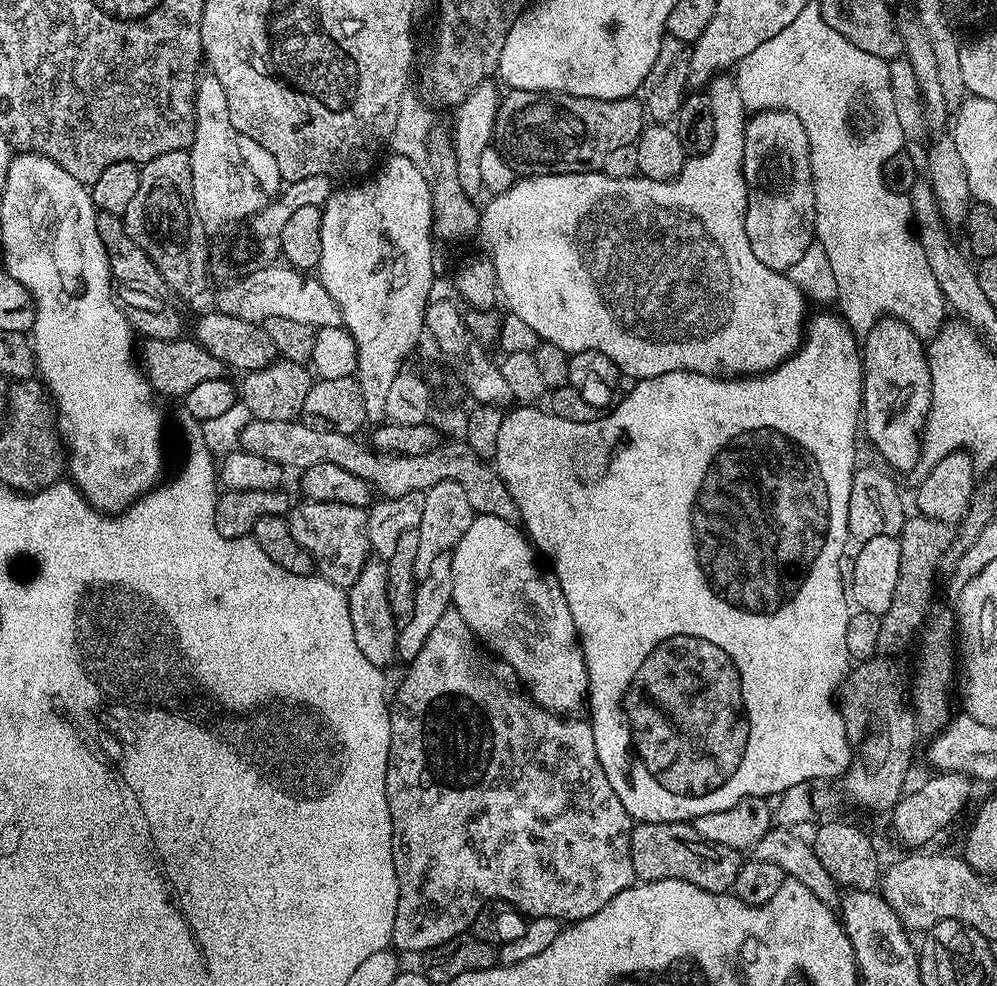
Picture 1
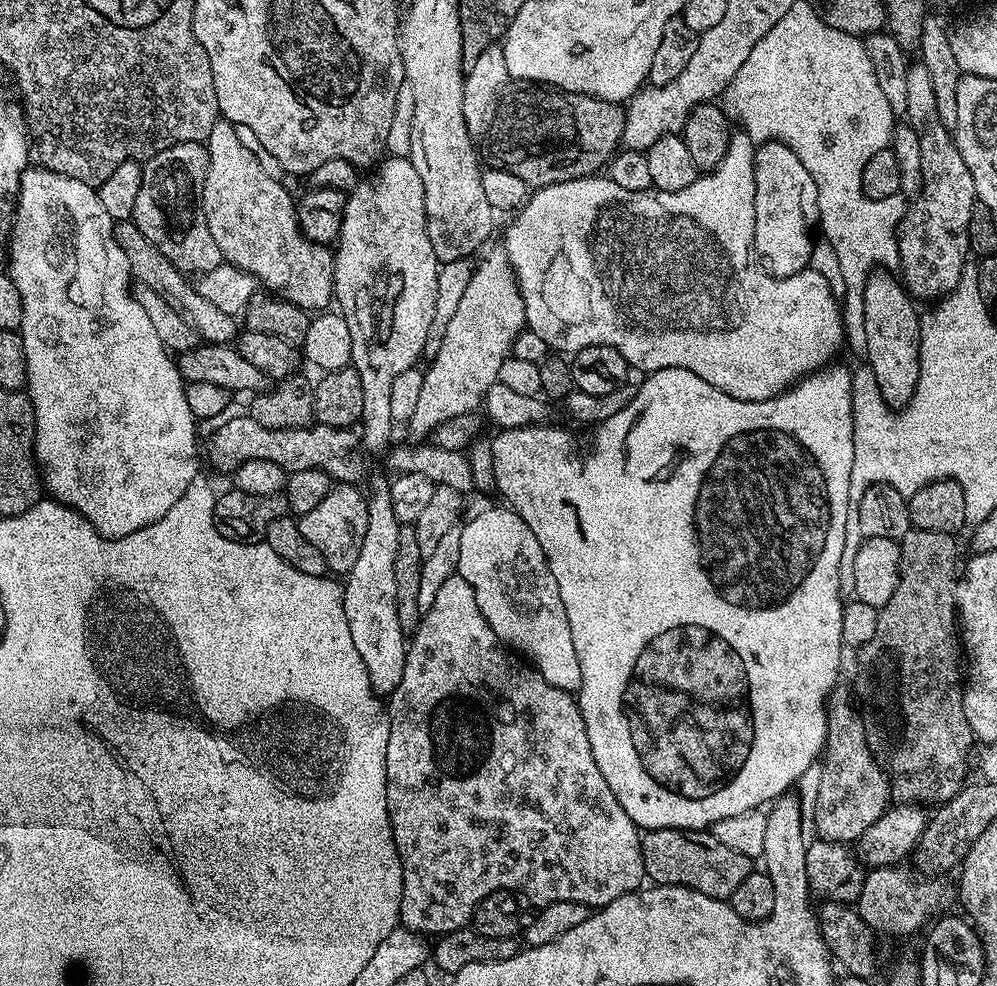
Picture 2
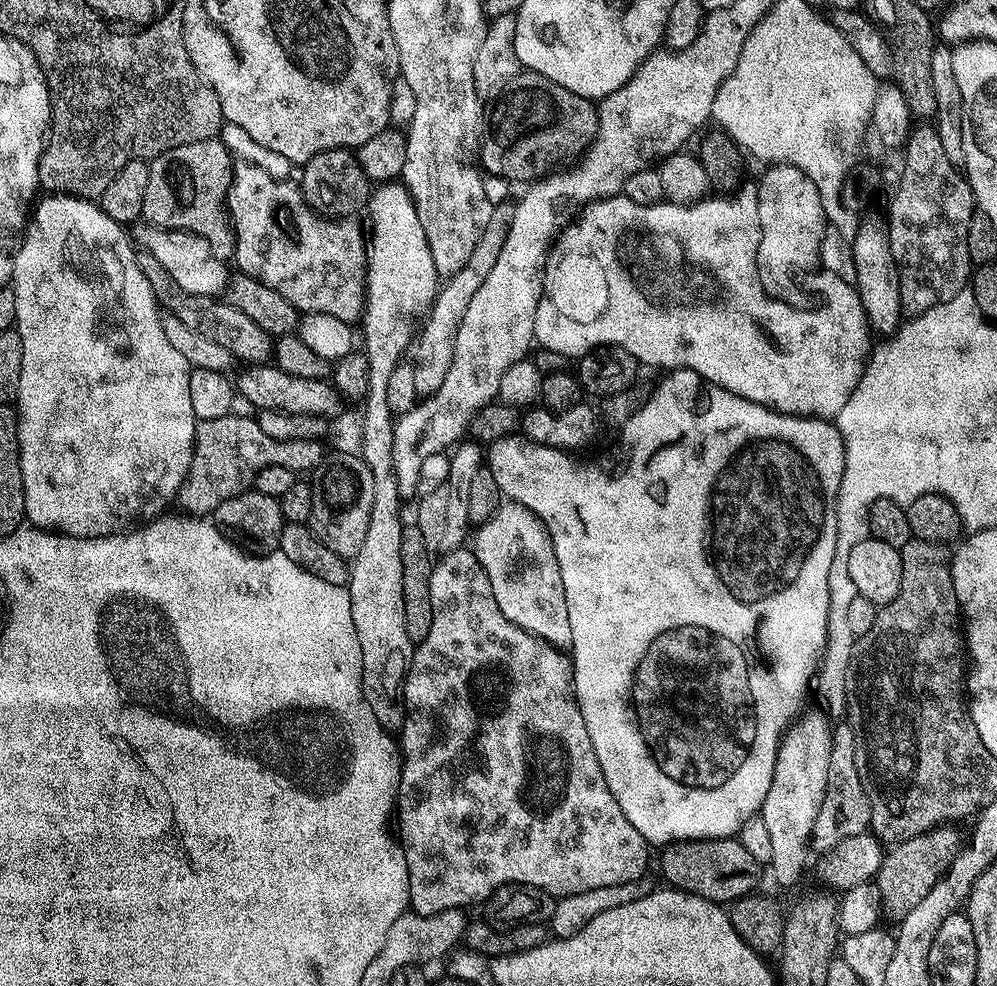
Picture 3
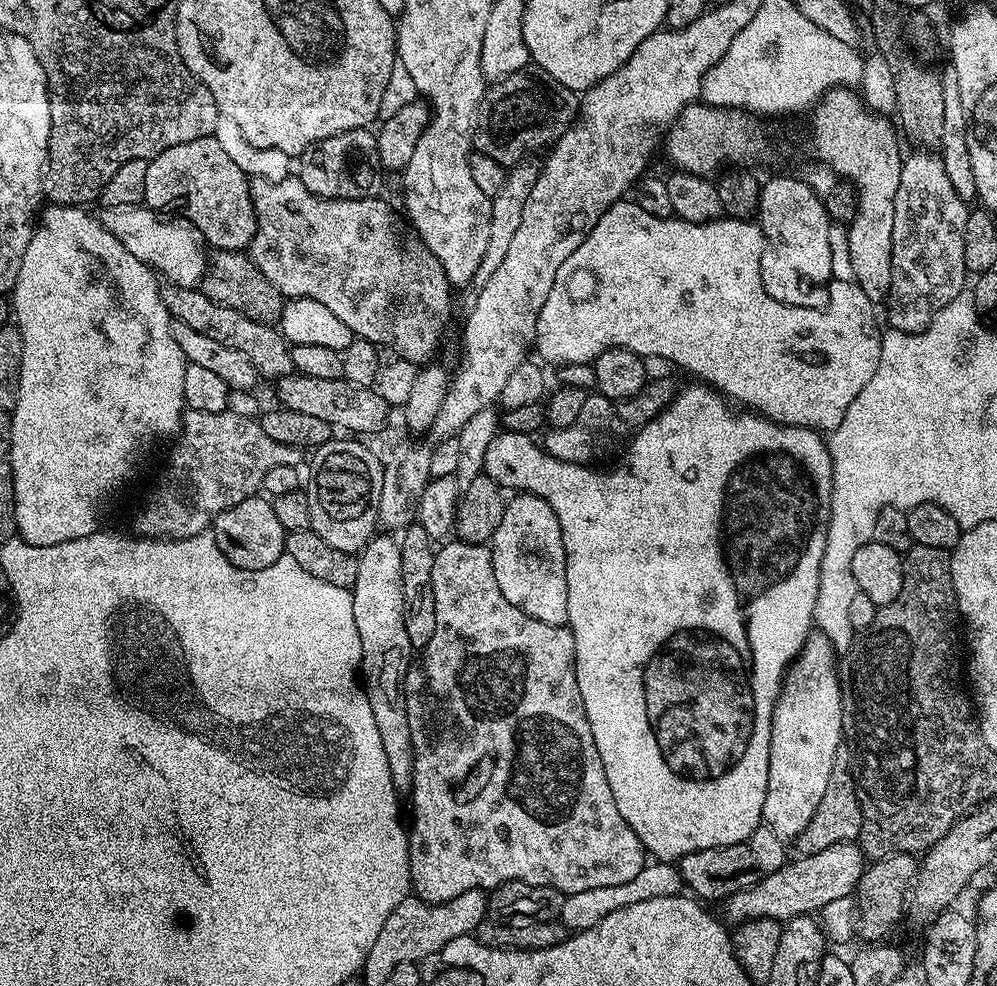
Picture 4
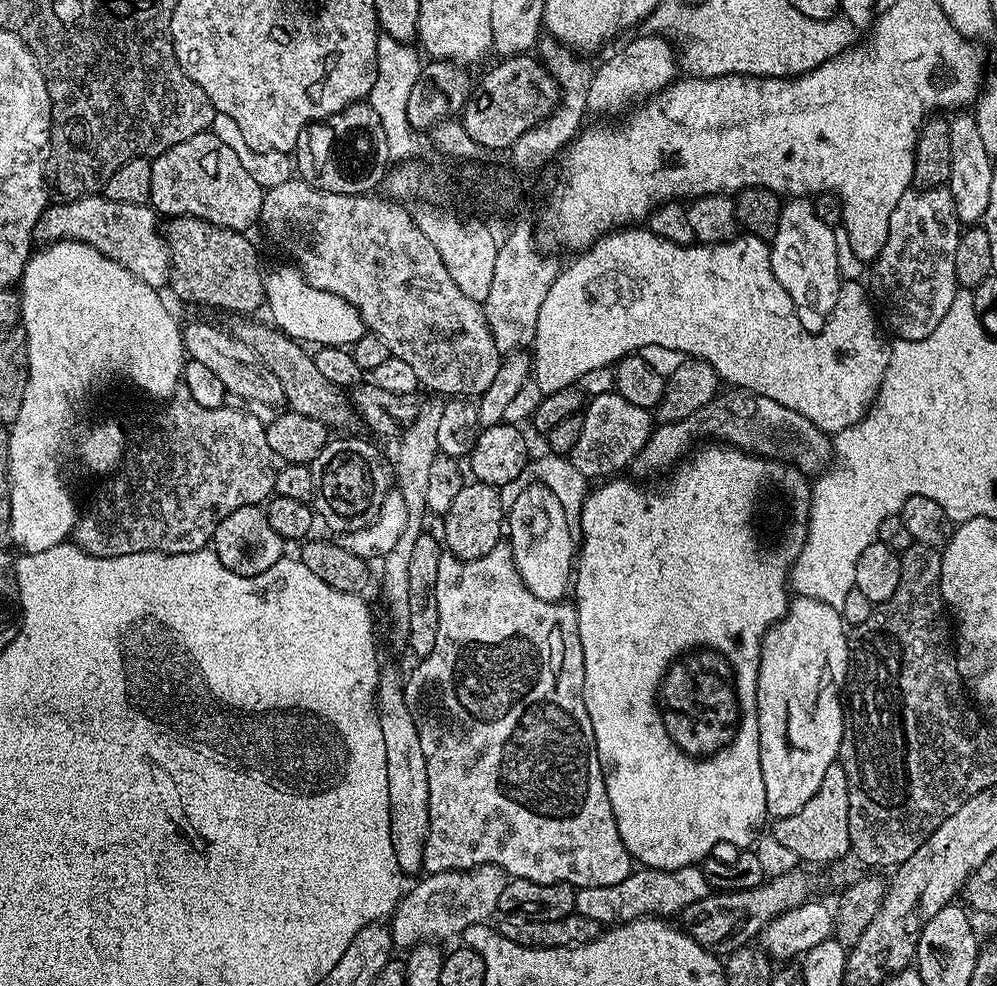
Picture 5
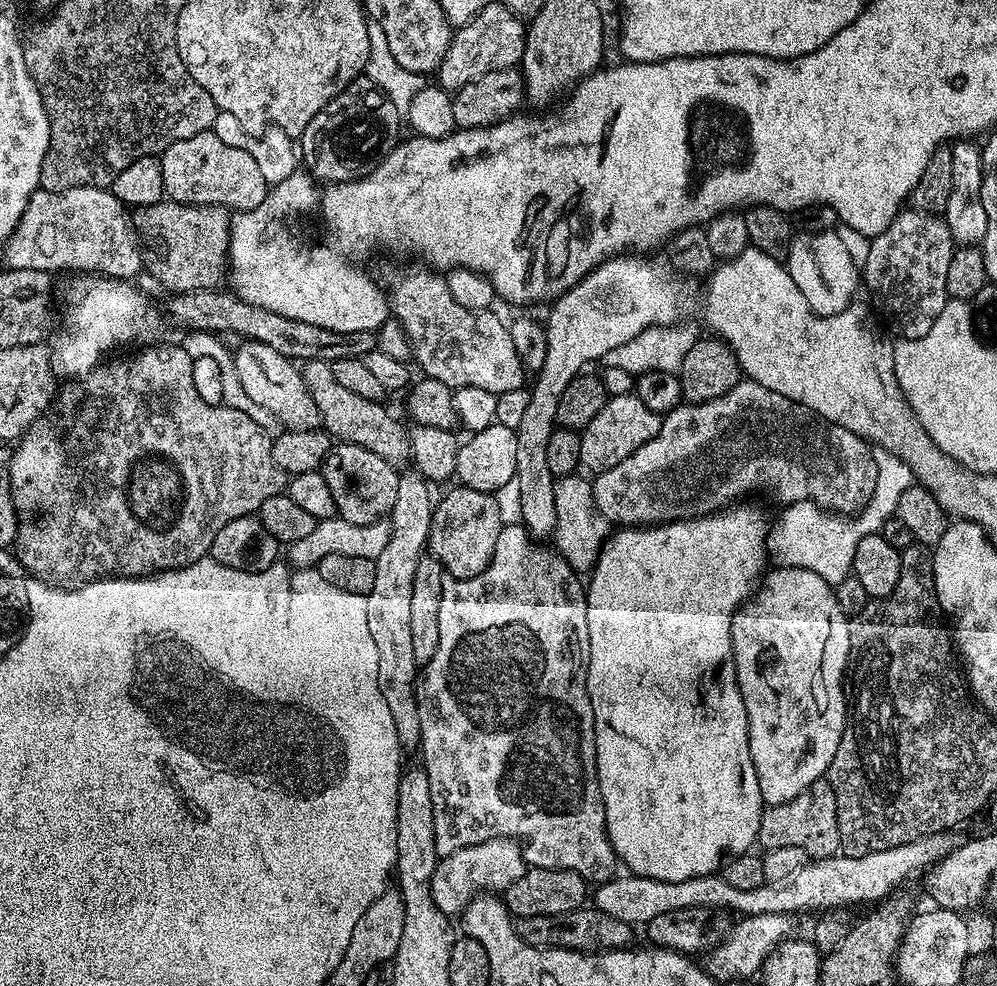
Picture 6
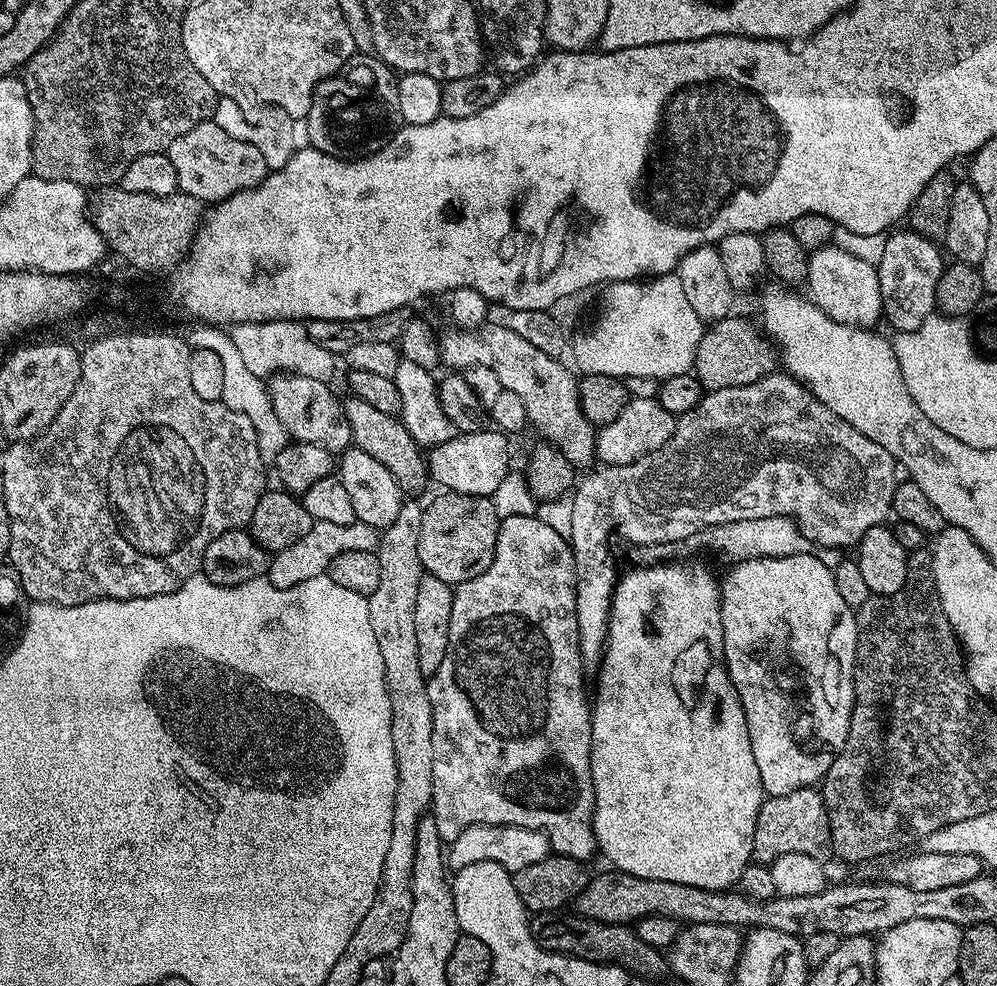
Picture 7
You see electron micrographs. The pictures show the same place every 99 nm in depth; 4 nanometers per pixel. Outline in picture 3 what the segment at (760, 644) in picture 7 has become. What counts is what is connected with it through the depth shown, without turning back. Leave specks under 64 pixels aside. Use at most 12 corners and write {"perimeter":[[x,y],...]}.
{"perimeter":[[823,715],[781,741],[758,813],[788,884],[808,864],[828,785]]}

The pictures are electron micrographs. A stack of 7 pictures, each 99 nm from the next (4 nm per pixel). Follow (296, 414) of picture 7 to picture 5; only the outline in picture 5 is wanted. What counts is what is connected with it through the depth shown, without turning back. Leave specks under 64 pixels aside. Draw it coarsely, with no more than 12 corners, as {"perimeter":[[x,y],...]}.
{"perimeter":[[210,324],[182,328],[188,360],[229,396],[285,403],[254,350]]}

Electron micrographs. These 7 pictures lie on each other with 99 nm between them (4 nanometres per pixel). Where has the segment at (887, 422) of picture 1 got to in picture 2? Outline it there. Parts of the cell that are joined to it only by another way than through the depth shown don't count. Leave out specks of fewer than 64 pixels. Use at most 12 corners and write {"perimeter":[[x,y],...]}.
{"perimeter":[[888,270],[864,287],[864,350],[899,410],[918,382],[921,313]]}

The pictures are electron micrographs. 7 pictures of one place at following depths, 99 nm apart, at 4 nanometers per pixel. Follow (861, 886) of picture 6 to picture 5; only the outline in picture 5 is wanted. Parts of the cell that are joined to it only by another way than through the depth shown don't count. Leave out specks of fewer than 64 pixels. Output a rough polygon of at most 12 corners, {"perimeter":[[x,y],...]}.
{"perimeter":[[637,867],[576,889],[602,926],[675,917],[710,895],[703,867]]}

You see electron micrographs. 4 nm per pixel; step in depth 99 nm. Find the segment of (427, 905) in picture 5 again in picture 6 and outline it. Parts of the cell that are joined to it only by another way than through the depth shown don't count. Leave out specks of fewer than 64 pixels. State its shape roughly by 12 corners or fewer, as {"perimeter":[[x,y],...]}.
{"perimeter":[[515,840],[443,857],[432,897],[456,918],[481,894],[503,894],[526,871]]}

